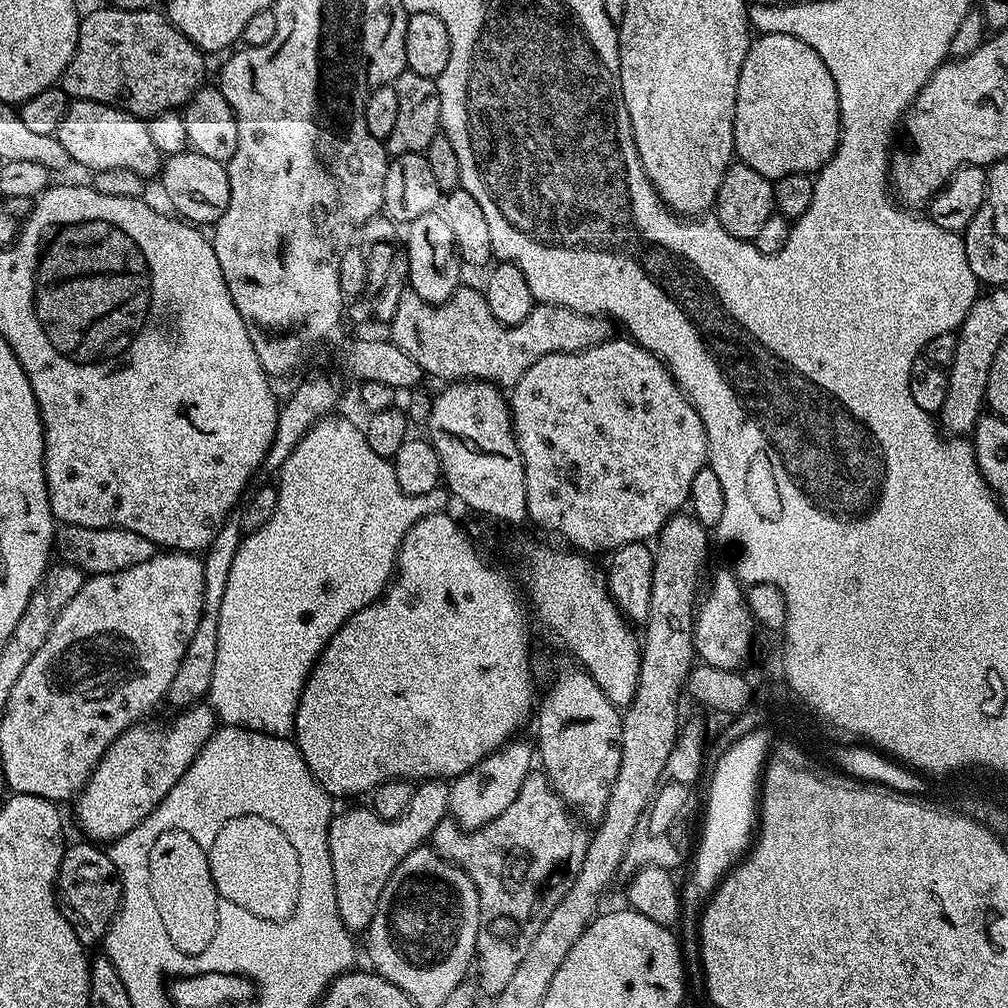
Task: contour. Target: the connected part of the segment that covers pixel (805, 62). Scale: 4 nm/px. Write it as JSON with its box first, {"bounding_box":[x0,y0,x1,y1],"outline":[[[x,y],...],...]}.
{"bounding_box":[734,34,840,182],"outline":[[[766,34],[765,36],[757,35],[748,45],[746,62],[742,62],[742,74],[738,78],[738,94],[736,95],[736,113],[734,114],[734,149],[739,163],[750,166],[758,170],[768,180],[773,182],[780,180],[786,174],[798,174],[806,172],[809,174],[819,173],[831,156],[836,153],[836,148],[840,145],[840,99],[834,78],[830,78],[830,70],[826,70],[826,62],[806,42],[794,38],[790,34]]]}

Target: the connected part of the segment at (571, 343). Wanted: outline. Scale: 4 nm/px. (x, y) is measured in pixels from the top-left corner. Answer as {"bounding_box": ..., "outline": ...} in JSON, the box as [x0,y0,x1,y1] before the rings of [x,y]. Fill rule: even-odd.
{"bounding_box":[390,286,614,386],"outline":[[[461,286],[457,288],[456,293],[451,296],[446,302],[441,304],[431,304],[426,302],[422,298],[418,298],[418,294],[414,294],[414,290],[409,287],[405,287],[399,298],[396,299],[396,308],[392,312],[392,318],[390,321],[390,327],[392,327],[392,333],[390,333],[390,339],[393,344],[400,347],[406,354],[410,354],[410,358],[414,358],[414,362],[418,362],[421,373],[427,374],[428,372],[432,376],[437,376],[438,379],[444,380],[440,382],[459,382],[461,380],[487,380],[489,384],[497,386],[514,386],[522,378],[522,374],[526,374],[526,370],[530,370],[530,366],[534,366],[534,362],[538,362],[543,356],[549,356],[550,354],[558,354],[559,352],[581,352],[587,348],[593,348],[598,346],[602,342],[613,339],[614,327],[613,321],[606,316],[591,316],[590,314],[582,314],[581,312],[575,312],[569,308],[563,308],[557,304],[541,304],[537,303],[530,310],[530,314],[526,315],[526,318],[522,322],[518,322],[517,325],[506,326],[500,321],[496,321],[494,315],[490,312],[490,307],[487,305],[487,298],[485,293],[478,287],[467,288],[467,286]]]}

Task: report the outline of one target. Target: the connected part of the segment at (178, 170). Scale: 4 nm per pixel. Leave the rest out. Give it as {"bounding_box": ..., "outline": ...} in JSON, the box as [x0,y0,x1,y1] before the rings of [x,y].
{"bounding_box":[159,150,230,226],"outline":[[[189,150],[167,157],[163,161],[159,180],[164,187],[165,198],[172,203],[171,211],[193,225],[215,226],[222,214],[226,214],[226,206],[230,206],[230,178],[227,167],[222,162],[214,162],[214,158],[206,158],[206,154]]]}

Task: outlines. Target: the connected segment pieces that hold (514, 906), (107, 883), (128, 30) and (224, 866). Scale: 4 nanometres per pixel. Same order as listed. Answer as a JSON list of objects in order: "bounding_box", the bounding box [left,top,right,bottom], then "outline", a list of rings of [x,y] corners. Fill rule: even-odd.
[{"bounding_box":[430,770,590,998],"outline":[[[540,770],[528,773],[526,782],[522,782],[522,790],[518,790],[518,798],[514,798],[510,807],[502,810],[494,822],[475,830],[461,830],[451,819],[446,818],[434,826],[430,841],[432,851],[443,860],[457,864],[478,890],[480,917],[474,968],[480,971],[478,988],[481,993],[489,992],[489,997],[495,998],[499,992],[506,990],[506,982],[510,982],[514,970],[518,970],[518,962],[522,962],[526,950],[530,950],[534,934],[542,930],[542,922],[550,918],[550,910],[562,902],[566,890],[570,890],[574,878],[578,878],[578,870],[582,870],[590,839],[589,833],[584,833],[579,826],[568,805],[560,799],[552,783]]]},{"bounding_box":[56,842,120,946],"outline":[[[92,842],[69,843],[56,879],[56,905],[86,946],[99,945],[120,909],[120,872],[103,847]]]},{"bounding_box":[58,6,206,118],"outline":[[[105,6],[105,8],[94,9],[89,16],[87,13],[81,19],[76,52],[72,55],[72,62],[68,65],[67,73],[60,77],[58,84],[68,93],[72,100],[93,100],[99,104],[110,104],[112,107],[119,108],[122,112],[128,112],[132,116],[151,118],[157,116],[160,112],[183,109],[184,105],[191,100],[192,95],[205,83],[204,60],[206,60],[205,53],[201,52],[194,42],[190,42],[190,38],[183,36],[163,11],[145,10],[143,12],[135,12],[134,10],[122,10],[121,8]]]},{"bounding_box":[204,818,304,918],"outline":[[[227,818],[220,822],[219,828],[216,828],[215,837],[212,845],[204,848],[204,860],[206,866],[210,866],[210,878],[214,881],[216,895],[226,902],[236,902],[240,906],[248,906],[252,912],[260,916],[272,916],[280,918],[290,912],[298,910],[300,902],[296,902],[304,878],[301,876],[301,862],[296,846],[290,842],[286,836],[286,830],[278,830],[274,824],[268,824],[258,818]]]}]

